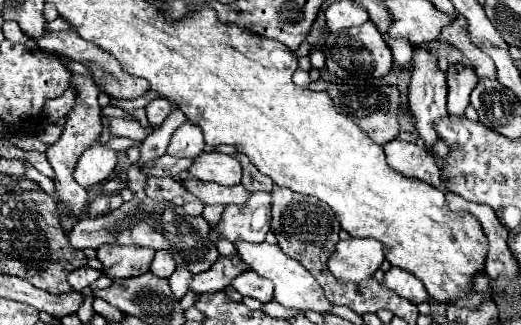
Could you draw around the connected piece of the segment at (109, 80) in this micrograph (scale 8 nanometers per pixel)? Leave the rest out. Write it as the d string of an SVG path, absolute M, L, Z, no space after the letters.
M75 31L46 32L46 34L41 37L41 41L35 41L35 43L37 43L37 47L39 47L41 51L65 55L65 57L69 57L69 59L79 61L81 65L85 65L85 67L89 69L89 73L93 75L95 83L97 83L109 97L115 97L115 99L137 99L137 97L141 97L145 91L149 91L149 81L125 73L125 71L121 69L119 61L117 61L111 53L101 51L101 47L95 45L95 43L91 43L91 41L83 41Z

